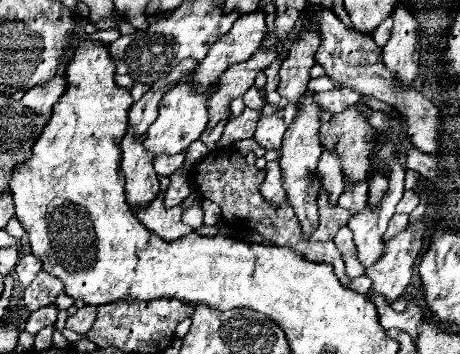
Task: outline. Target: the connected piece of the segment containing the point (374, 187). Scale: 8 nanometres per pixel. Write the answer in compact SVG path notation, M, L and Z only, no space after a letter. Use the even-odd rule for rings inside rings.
M376 170L376 176L368 176L368 186L370 186L368 204L372 204L372 208L376 208L376 204L384 196L384 190L388 188L388 180L386 180L386 176L380 170Z

